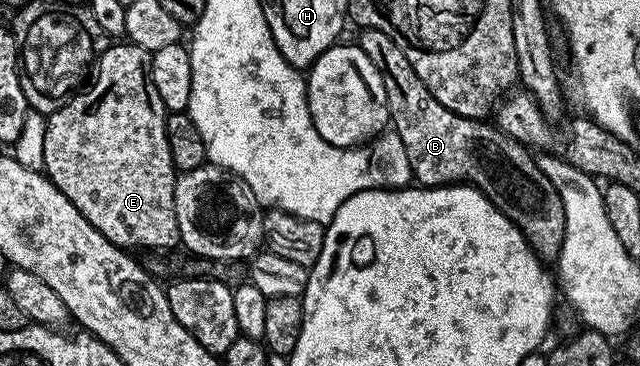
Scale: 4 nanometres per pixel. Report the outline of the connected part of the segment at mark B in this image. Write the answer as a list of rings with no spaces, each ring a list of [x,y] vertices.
[[[362,28],[359,35],[359,47],[363,54],[367,54],[367,58],[371,58],[371,62],[375,62],[375,70],[379,70],[383,78],[383,90],[387,90],[389,119],[407,150],[413,180],[427,188],[444,188],[450,184],[470,184],[472,188],[478,188],[500,212],[507,214],[507,218],[515,222],[515,226],[519,226],[519,230],[542,261],[556,261],[561,254],[561,243],[565,237],[565,211],[561,195],[555,190],[551,178],[547,178],[547,174],[543,174],[538,166],[537,156],[526,145],[520,144],[492,123],[460,116],[447,110],[447,106],[435,102],[431,90],[423,86],[417,71],[411,66],[411,62],[407,62],[405,51],[395,46],[395,42],[391,42],[391,38],[383,34],[383,30]]]

